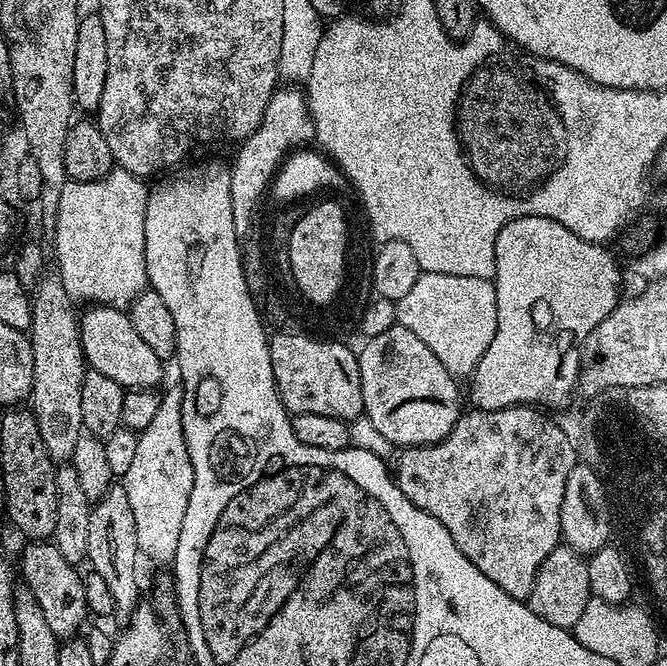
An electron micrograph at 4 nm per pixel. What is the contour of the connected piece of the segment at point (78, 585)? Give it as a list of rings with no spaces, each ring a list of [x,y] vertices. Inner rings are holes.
[[[28,542],[25,545],[24,553],[20,556],[20,568],[18,564],[19,575],[20,572],[24,575],[23,587],[28,588],[34,598],[38,598],[38,606],[42,606],[46,622],[58,638],[75,637],[79,633],[76,631],[85,627],[84,619],[90,616],[84,582],[81,573],[76,573],[77,565],[66,562],[52,542]]]

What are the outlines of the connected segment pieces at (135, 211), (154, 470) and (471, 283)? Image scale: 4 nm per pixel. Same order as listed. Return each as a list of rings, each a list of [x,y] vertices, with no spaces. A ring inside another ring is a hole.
[[[119,166],[113,167],[111,172],[107,172],[101,180],[95,180],[94,182],[78,182],[77,180],[68,179],[62,186],[62,196],[58,198],[58,212],[56,214],[56,231],[54,233],[54,239],[56,239],[56,264],[58,269],[58,275],[62,286],[66,286],[66,294],[74,302],[80,300],[84,303],[84,306],[96,305],[106,308],[122,308],[127,309],[135,300],[136,296],[141,290],[149,287],[148,271],[146,270],[146,238],[144,237],[144,229],[142,225],[146,222],[146,202],[148,201],[148,194],[150,191],[149,185],[141,177],[135,176],[127,172],[125,168]]]
[[[173,386],[168,393],[165,391],[161,395],[150,426],[138,433],[135,457],[130,470],[126,470],[122,478],[126,498],[130,498],[130,506],[134,509],[134,526],[141,553],[168,565],[176,558],[178,534],[182,534],[182,518],[186,518],[186,506],[194,486],[194,470],[182,430],[183,401],[184,390],[179,386]]]
[[[446,274],[442,277],[444,284],[444,308],[424,308],[424,304],[415,298],[407,298],[396,304],[395,323],[406,330],[418,334],[430,350],[446,366],[451,376],[457,378],[471,377],[478,366],[482,354],[486,354],[486,346],[494,338],[494,330],[498,322],[496,313],[496,285],[492,280],[482,278],[466,278]]]

